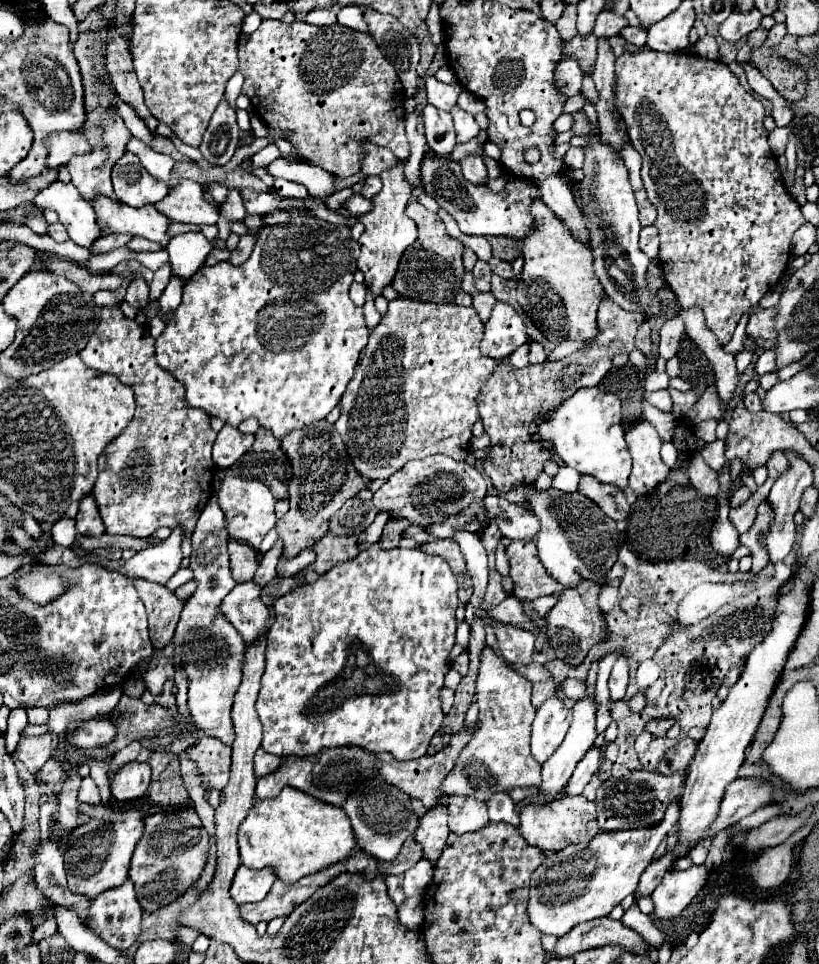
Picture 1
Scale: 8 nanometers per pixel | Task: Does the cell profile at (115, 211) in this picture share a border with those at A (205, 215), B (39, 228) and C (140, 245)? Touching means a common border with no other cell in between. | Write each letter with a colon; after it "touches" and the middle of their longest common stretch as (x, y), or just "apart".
A: touches (159, 211)
B: apart
C: touches (149, 239)

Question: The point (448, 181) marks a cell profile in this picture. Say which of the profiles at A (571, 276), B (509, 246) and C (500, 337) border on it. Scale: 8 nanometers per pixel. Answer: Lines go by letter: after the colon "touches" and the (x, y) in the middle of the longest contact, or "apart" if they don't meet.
A: touches (532, 218)
B: touches (504, 236)
C: apart

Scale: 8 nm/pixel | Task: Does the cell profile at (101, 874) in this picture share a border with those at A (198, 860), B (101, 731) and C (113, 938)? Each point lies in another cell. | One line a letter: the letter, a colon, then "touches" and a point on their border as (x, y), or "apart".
A: touches (135, 847)
B: apart
C: touches (110, 887)

